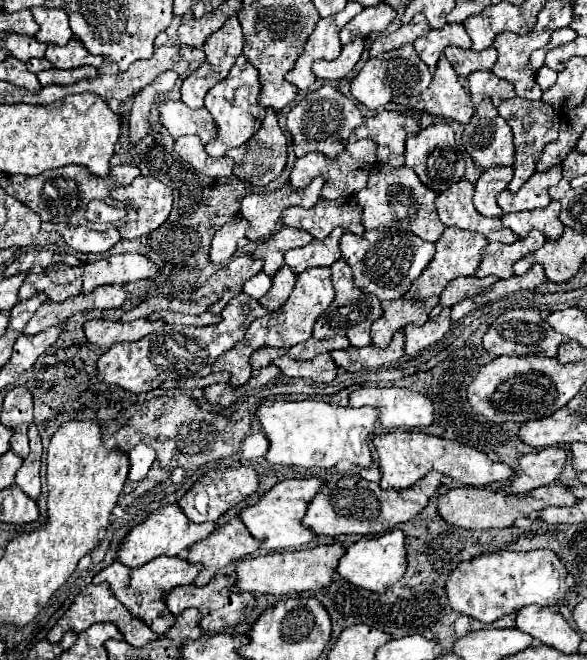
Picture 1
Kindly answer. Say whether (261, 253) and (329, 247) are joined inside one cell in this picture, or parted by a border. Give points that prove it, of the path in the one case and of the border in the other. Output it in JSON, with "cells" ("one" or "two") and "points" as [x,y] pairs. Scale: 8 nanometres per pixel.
{"cells":"two","points":[[284,264],[284,256],[285,253],[287,253],[287,251],[299,247],[305,247],[305,245],[311,243],[311,241],[313,241],[314,238]]}

